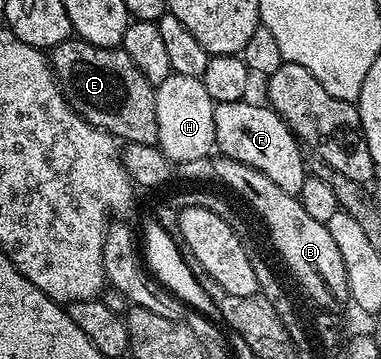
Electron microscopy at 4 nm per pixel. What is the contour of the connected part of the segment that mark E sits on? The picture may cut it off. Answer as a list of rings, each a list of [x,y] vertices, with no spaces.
[[[69,38],[51,49],[50,63],[53,72],[56,73],[57,82],[63,88],[65,96],[68,97],[68,103],[83,120],[90,122],[90,126],[101,128],[103,132],[109,132],[121,142],[153,145],[157,143],[159,132],[155,110],[156,89],[141,74],[138,66],[130,62],[130,54],[126,54],[123,47],[103,48],[79,38]]]

